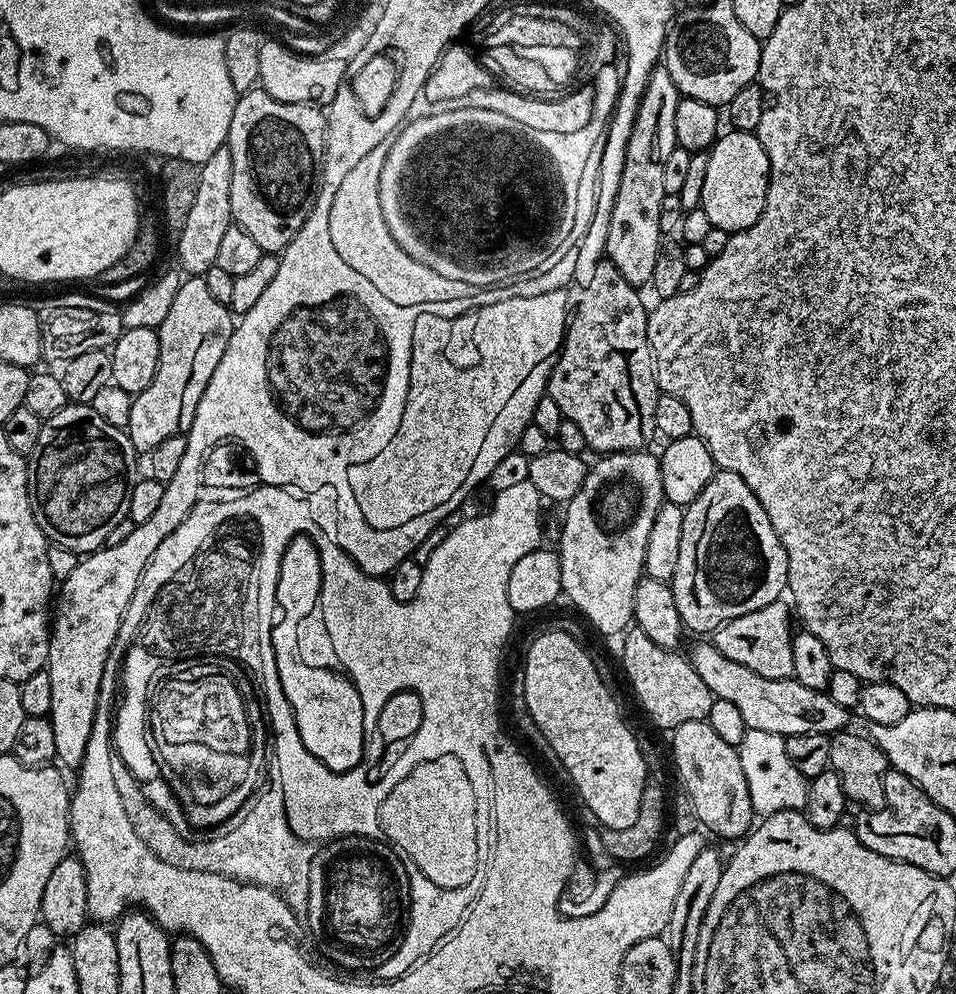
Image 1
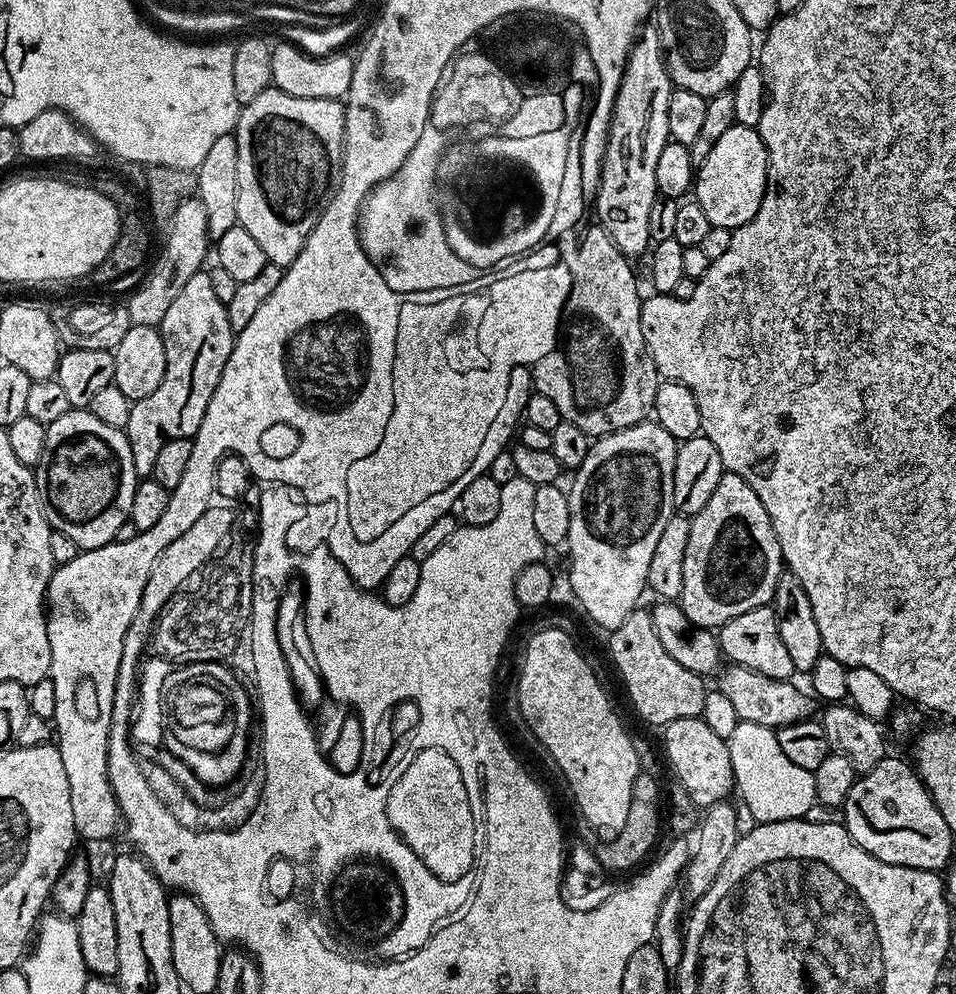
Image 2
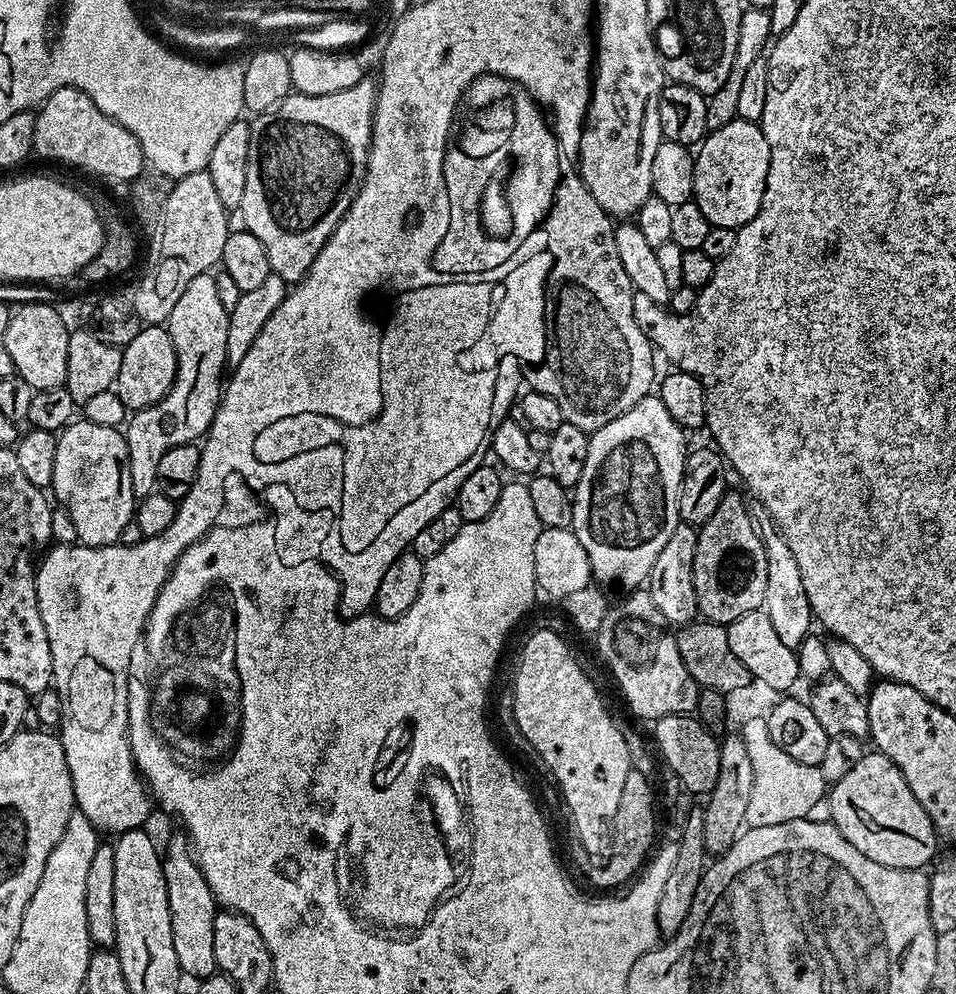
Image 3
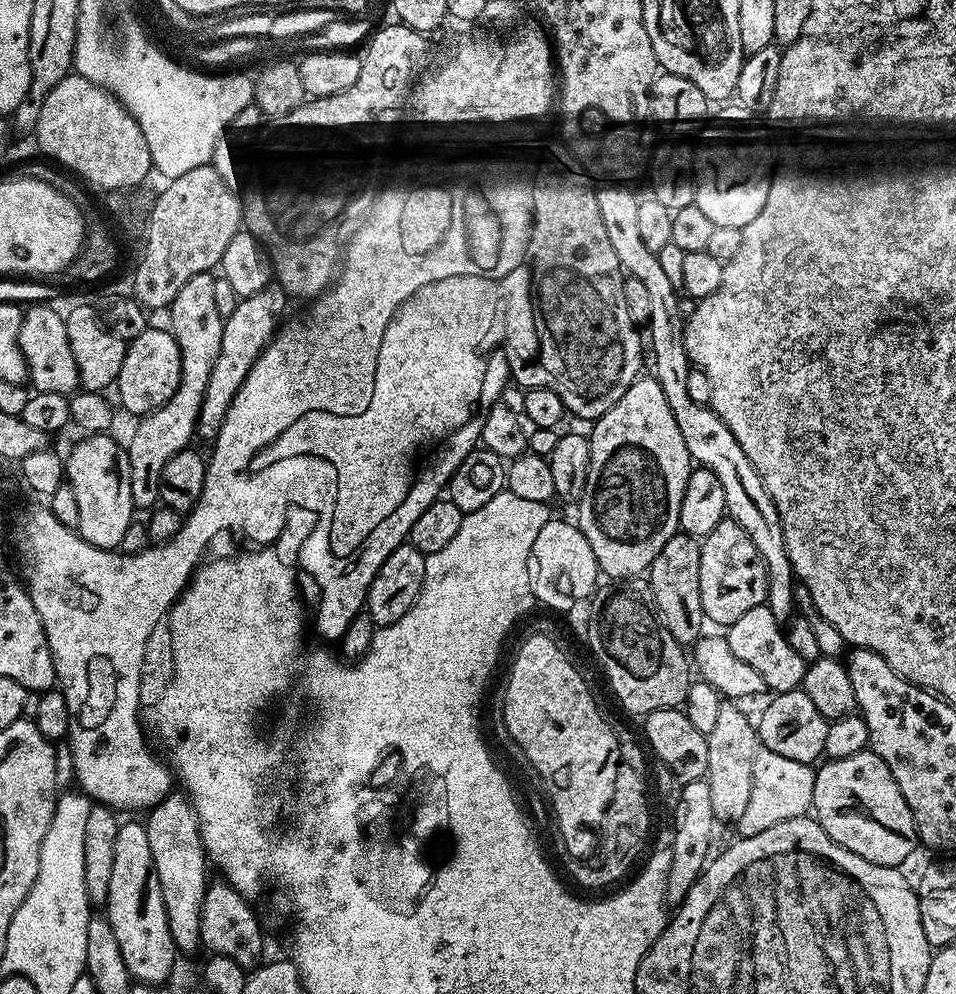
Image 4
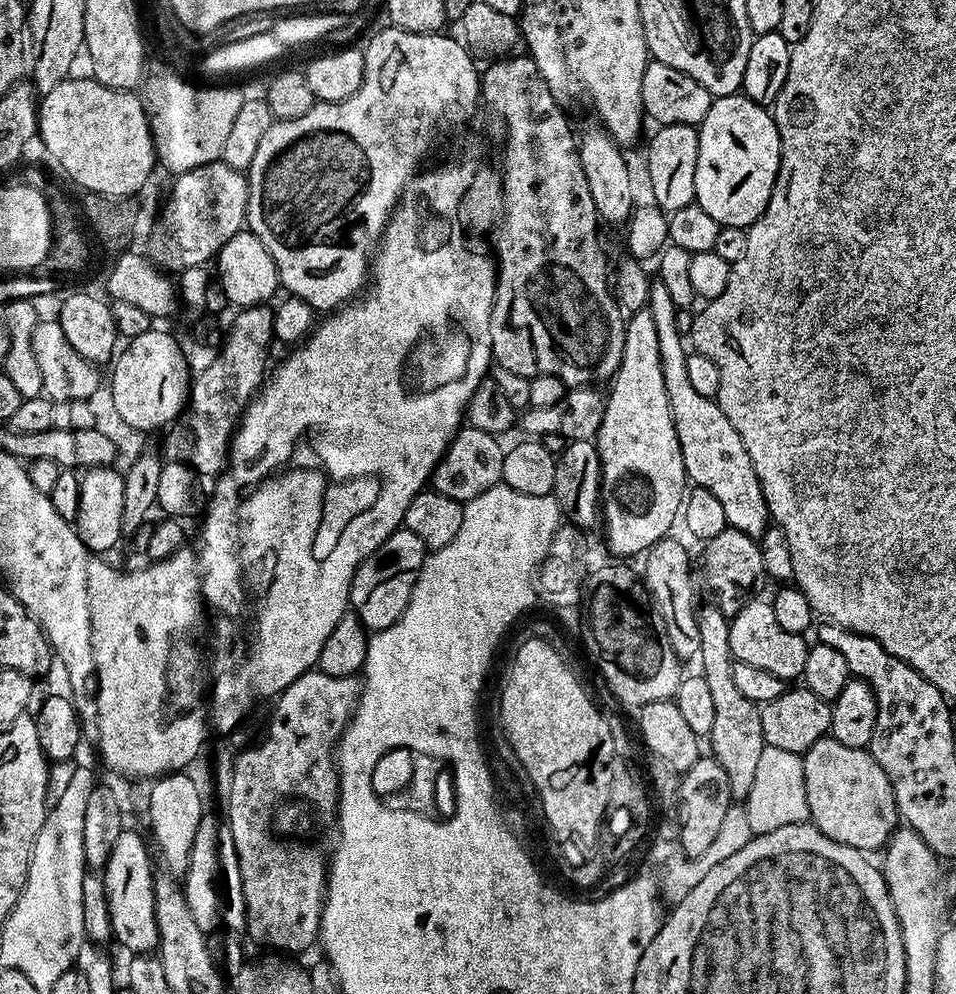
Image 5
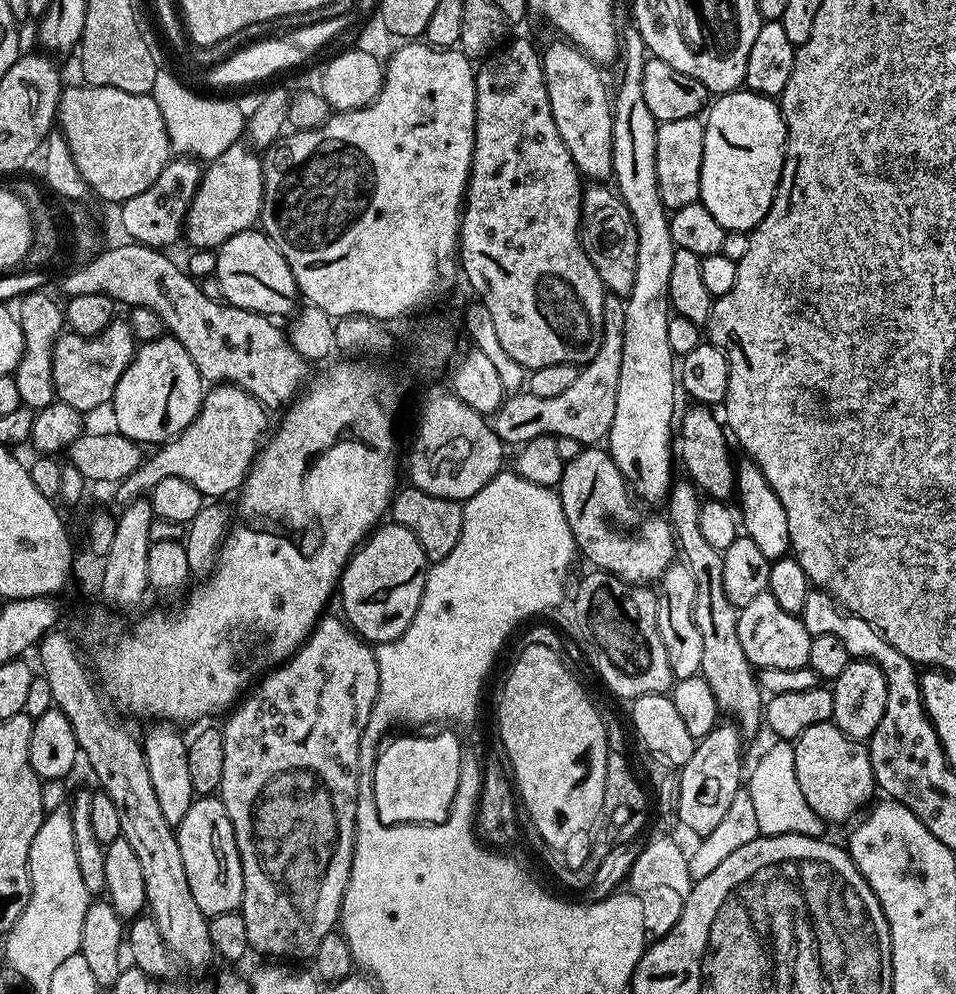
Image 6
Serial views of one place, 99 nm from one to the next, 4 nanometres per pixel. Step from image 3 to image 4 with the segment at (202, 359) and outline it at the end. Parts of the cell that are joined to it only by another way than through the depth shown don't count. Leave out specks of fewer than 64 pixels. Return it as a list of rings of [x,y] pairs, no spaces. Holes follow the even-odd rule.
[[[212,272],[194,274],[194,278],[190,278],[182,290],[178,290],[178,298],[174,298],[170,306],[170,331],[180,351],[180,385],[162,407],[139,417],[137,424],[140,425],[133,430],[132,437],[126,440],[130,458],[130,494],[137,509],[151,509],[159,501],[162,466],[166,466],[174,454],[189,447],[193,443],[192,436],[194,440],[197,433],[199,410],[222,343],[225,321],[225,317],[218,314],[218,305],[214,303],[215,281],[216,276]]]

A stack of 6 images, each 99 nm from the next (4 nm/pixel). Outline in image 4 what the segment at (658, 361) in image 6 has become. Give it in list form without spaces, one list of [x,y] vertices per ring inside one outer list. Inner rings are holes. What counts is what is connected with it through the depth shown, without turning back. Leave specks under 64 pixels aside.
[[[648,374],[641,375],[591,428],[588,441],[590,466],[584,492],[578,501],[578,525],[586,541],[590,542],[599,571],[605,577],[612,576],[608,578],[613,581],[636,578],[651,569],[654,558],[658,558],[658,550],[670,542],[680,527],[682,498],[694,461],[687,452],[678,422],[674,422],[666,394],[662,394],[662,386],[658,386],[656,379]]]

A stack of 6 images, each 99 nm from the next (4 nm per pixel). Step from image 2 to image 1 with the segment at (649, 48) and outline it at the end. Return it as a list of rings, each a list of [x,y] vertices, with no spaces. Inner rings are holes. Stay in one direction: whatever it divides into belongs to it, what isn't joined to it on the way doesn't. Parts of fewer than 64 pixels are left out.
[[[663,66],[656,67],[650,74],[630,130],[622,178],[618,182],[613,213],[610,214],[609,234],[604,248],[607,263],[618,266],[622,278],[637,286],[651,285],[654,262],[658,262],[662,247],[660,215],[664,212],[666,201],[662,169],[666,166],[666,158],[670,158],[678,146],[674,134],[674,110],[678,110],[681,98],[668,71]]]

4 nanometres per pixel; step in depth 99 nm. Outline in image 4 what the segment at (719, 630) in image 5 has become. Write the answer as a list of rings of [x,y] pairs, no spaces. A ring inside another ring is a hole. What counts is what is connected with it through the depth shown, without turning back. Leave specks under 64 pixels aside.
[[[725,702],[718,710],[718,719],[714,730],[708,735],[706,777],[710,786],[710,802],[714,805],[717,821],[735,822],[742,818],[747,804],[750,803],[750,790],[754,790],[754,758],[761,748],[757,725],[743,712],[736,702]]]

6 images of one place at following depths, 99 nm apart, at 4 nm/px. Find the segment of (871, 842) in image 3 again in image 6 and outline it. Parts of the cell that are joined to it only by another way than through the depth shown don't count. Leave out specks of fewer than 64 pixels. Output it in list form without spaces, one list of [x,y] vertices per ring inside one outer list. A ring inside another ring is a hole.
[[[834,723],[815,724],[802,730],[802,734],[792,744],[792,749],[794,774],[798,774],[802,798],[806,798],[810,810],[814,810],[814,814],[825,822],[850,819],[869,803],[867,800],[871,798],[872,792],[877,791],[867,743],[842,734],[842,730],[838,730]]]

